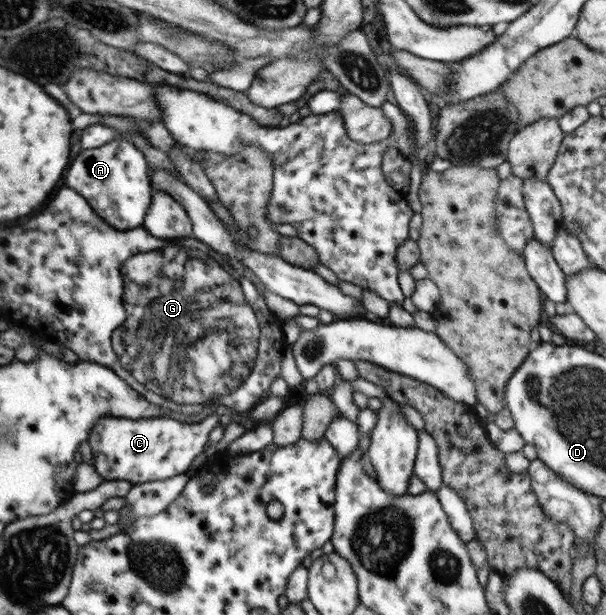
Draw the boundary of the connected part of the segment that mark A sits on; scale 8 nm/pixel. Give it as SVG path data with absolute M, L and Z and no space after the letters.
M117 138L98 148L87 149L75 157L71 173L67 173L67 187L83 193L99 217L111 221L115 229L135 229L145 221L151 205L151 184L147 175L147 161L131 140Z

